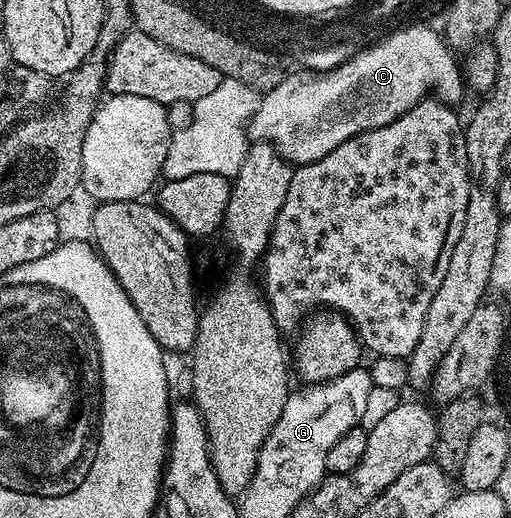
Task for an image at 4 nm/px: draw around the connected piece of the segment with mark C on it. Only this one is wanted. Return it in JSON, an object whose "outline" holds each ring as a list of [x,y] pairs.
{"outline":[[[404,24],[392,41],[385,42],[371,53],[347,60],[333,74],[312,77],[302,74],[295,82],[300,94],[291,82],[285,82],[277,93],[264,103],[263,110],[256,115],[254,123],[247,125],[247,133],[257,142],[269,142],[293,167],[305,166],[314,160],[322,160],[326,152],[334,152],[338,144],[350,140],[367,130],[390,124],[402,116],[414,104],[433,94],[441,102],[456,104],[466,94],[464,75],[457,55],[448,47],[445,36],[439,29],[431,30],[423,24]]]}

